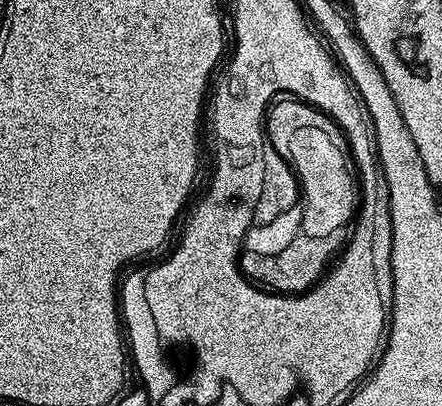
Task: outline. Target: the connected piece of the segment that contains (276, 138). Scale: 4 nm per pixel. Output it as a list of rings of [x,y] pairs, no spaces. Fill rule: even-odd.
[[[277,100],[268,107],[265,120],[263,123],[264,133],[267,135],[268,145],[277,153],[276,157],[280,161],[287,164],[288,169],[292,170],[297,176],[299,183],[299,197],[301,199],[301,234],[304,237],[309,238],[327,238],[331,234],[339,231],[347,222],[352,223],[355,218],[355,211],[359,206],[359,190],[358,190],[358,176],[356,169],[353,165],[353,155],[349,152],[349,143],[345,141],[345,136],[342,134],[341,130],[337,126],[337,123],[333,121],[332,118],[322,114],[320,110],[317,109],[316,105],[310,104],[309,106],[305,100]]]

